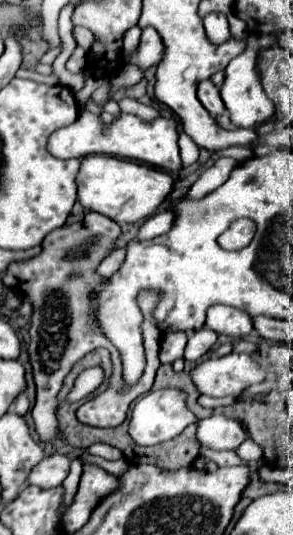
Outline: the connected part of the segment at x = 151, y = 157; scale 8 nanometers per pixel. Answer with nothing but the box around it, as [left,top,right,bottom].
[48,110,180,172]

